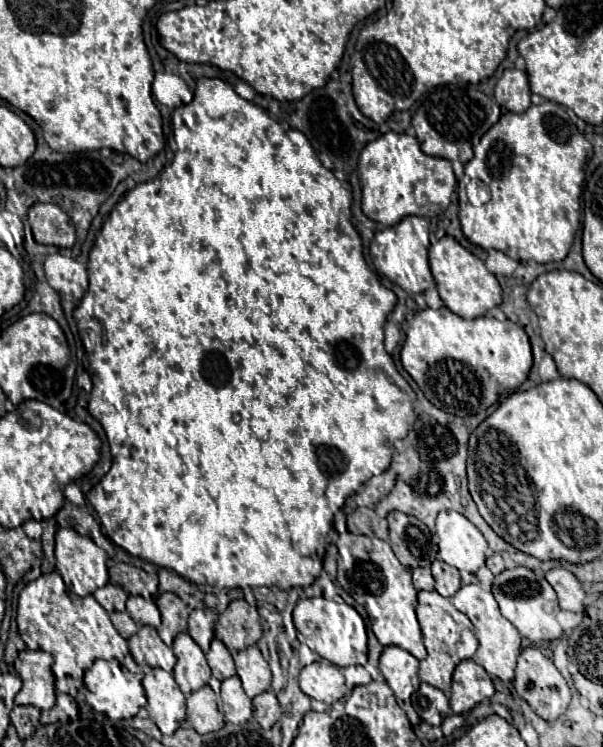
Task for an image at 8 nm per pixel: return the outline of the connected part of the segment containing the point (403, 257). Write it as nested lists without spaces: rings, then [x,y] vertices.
[[[408,216],[393,227],[375,233],[371,243],[371,261],[375,269],[385,275],[389,281],[397,283],[407,293],[423,293],[429,287],[435,287],[431,269],[429,269],[428,249],[429,223],[419,216]]]

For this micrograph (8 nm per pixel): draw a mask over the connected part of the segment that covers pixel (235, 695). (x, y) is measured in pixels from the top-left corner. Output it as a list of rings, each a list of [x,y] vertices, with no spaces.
[[[229,677],[221,685],[221,699],[223,699],[223,715],[227,723],[245,723],[253,717],[253,703],[245,695],[241,687],[241,679]]]

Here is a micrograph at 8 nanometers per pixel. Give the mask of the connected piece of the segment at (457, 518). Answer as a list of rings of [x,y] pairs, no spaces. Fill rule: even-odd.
[[[457,511],[437,515],[439,557],[465,573],[477,573],[487,559],[487,541],[481,531]]]

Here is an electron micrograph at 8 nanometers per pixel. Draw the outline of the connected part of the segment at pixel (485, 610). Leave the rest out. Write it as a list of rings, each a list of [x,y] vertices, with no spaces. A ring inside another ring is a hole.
[[[463,585],[453,597],[451,603],[465,613],[475,629],[475,635],[479,639],[479,649],[473,657],[475,663],[479,663],[491,677],[497,677],[505,683],[515,679],[515,665],[517,665],[517,657],[521,655],[521,635],[519,631],[501,615],[497,601],[493,597],[493,593],[483,591],[479,585]]]

